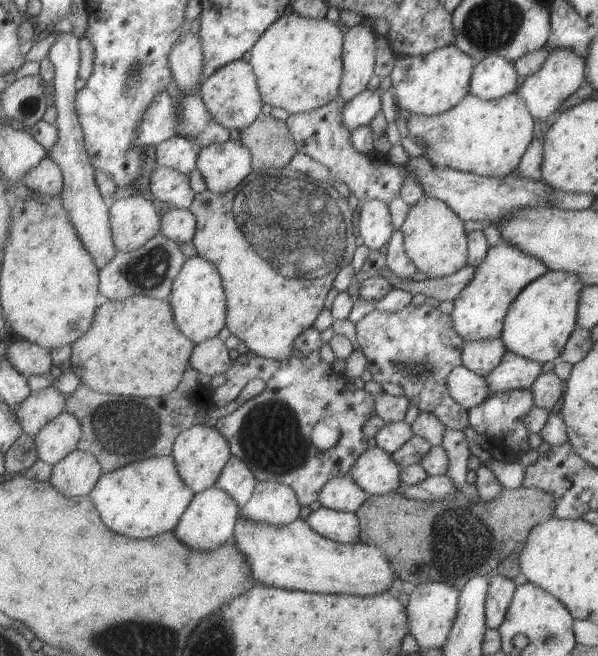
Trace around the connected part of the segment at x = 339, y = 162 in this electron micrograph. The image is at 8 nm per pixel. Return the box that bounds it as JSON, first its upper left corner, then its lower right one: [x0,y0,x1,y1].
[287,96,409,205]

